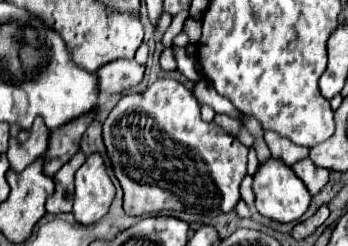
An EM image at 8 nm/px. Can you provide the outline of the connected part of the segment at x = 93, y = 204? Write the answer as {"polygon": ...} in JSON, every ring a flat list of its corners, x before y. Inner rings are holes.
{"polygon":[[98,154,88,156,84,166,76,174,74,194,74,220,82,226,90,226,108,214,114,200,114,184,106,174,106,166]]}

